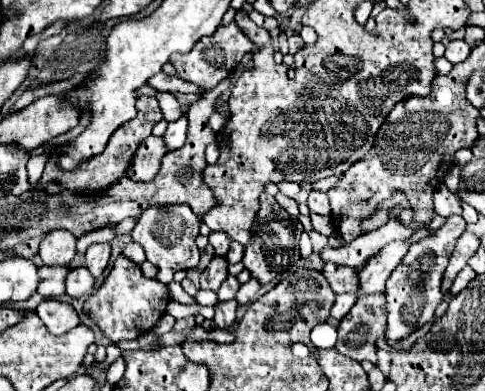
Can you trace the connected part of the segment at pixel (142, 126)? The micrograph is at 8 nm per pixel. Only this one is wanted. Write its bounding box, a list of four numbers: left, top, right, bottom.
[40,96,162,194]

